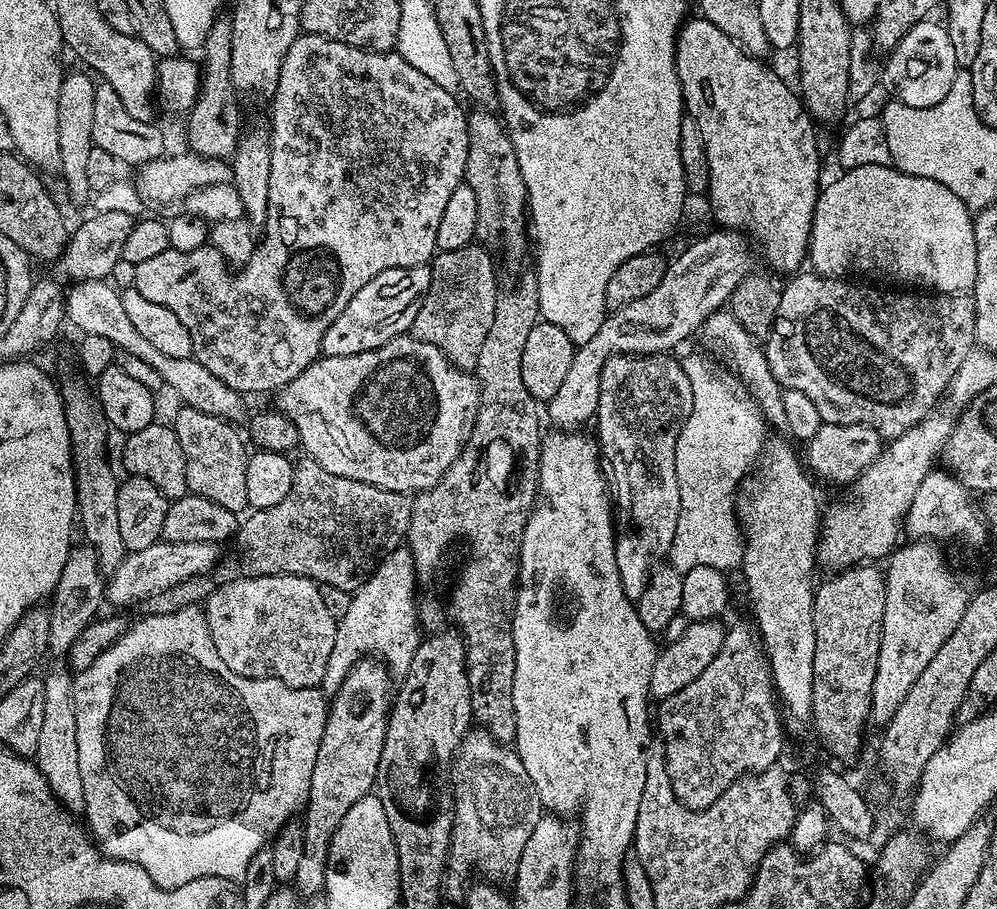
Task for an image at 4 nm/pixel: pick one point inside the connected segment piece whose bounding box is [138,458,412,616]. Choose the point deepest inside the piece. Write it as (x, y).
(333, 530)

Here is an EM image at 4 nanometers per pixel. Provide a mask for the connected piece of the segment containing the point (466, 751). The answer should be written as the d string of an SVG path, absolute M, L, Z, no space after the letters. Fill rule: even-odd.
M473 727L464 736L456 758L450 769L452 801L456 811L456 821L452 823L452 851L448 857L447 871L464 876L476 871L477 877L497 886L515 881L518 870L518 858L522 858L522 849L530 838L534 826L538 826L542 815L542 805L526 766L522 766L519 756L511 747L493 738L485 728Z

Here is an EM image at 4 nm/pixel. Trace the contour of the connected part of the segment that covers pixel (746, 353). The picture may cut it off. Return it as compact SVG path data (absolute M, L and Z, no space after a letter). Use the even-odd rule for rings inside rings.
M721 310L715 312L710 318L706 318L702 325L702 336L703 332L711 346L717 348L728 359L729 366L740 375L741 380L748 387L750 392L748 394L760 409L765 421L771 427L773 424L778 430L786 429L786 408L782 406L784 389L774 378L774 374L770 374L770 366L761 341L755 336L746 334L746 330L742 330L742 322L734 318L731 310Z

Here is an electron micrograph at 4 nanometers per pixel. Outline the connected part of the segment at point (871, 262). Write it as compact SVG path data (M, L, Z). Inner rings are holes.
M866 165L841 171L837 180L823 185L812 219L807 259L822 276L868 278L885 276L896 286L931 290L936 294L968 294L974 286L978 262L974 255L973 213L942 182L900 172L892 165Z

